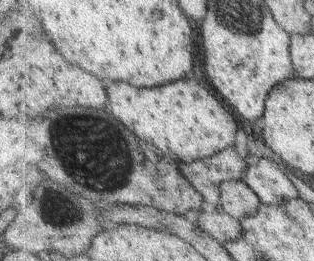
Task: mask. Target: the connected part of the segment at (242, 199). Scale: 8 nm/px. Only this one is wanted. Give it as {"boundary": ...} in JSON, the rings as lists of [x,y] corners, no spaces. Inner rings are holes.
{"boundary":[[[224,182],[221,185],[222,209],[236,219],[256,215],[261,199],[245,182]]]}

